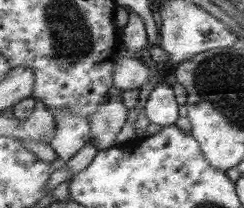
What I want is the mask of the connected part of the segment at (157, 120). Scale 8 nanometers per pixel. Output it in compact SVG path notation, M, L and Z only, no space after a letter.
M157 83L151 90L144 105L145 117L149 124L171 126L177 119L177 103L173 99L173 91L167 84Z

